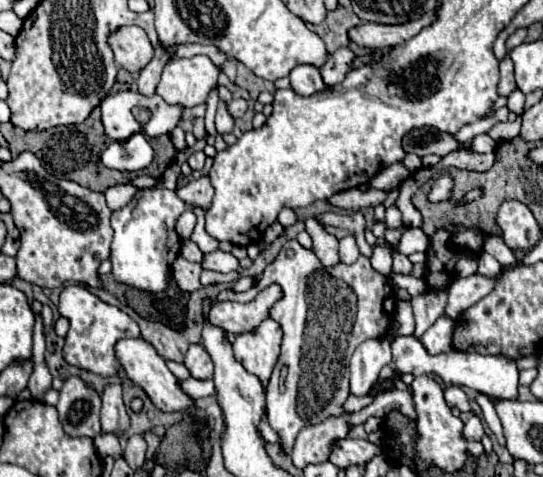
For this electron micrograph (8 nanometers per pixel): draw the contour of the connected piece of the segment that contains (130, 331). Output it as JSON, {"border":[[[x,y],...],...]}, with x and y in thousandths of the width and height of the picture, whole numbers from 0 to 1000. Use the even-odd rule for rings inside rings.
{"border":[[[122,600],[114,608],[107,654],[129,675],[122,721],[114,730],[118,755],[133,767],[162,776],[169,784],[184,784],[192,792],[214,788],[225,776],[225,767],[210,742],[210,725],[225,709],[258,709],[254,679],[221,646],[192,637],[180,621],[173,621],[151,600]]]}

